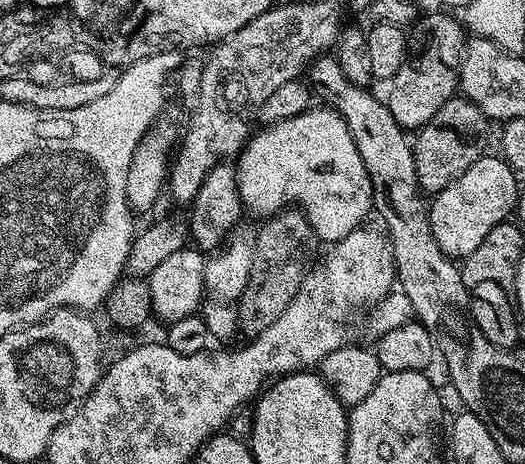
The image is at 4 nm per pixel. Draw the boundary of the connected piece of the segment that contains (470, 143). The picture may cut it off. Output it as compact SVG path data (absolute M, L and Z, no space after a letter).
M463 95L452 97L423 127L412 141L414 167L421 190L425 194L440 193L457 181L479 157L485 156L490 119L480 108Z

